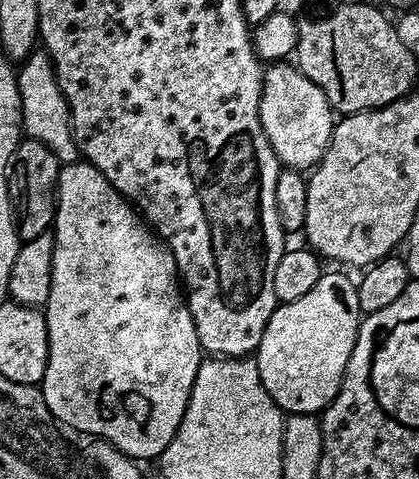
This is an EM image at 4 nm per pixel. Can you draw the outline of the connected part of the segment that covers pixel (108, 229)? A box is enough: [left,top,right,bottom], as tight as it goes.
[39,161,203,461]

